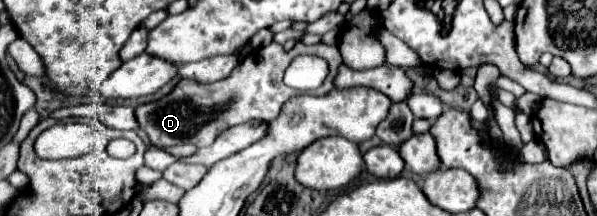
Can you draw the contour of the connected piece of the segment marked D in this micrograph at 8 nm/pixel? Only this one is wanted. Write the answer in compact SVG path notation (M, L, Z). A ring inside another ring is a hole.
M270 42L260 50L250 52L234 70L234 74L230 74L230 78L218 80L214 84L180 80L174 86L174 90L162 96L160 100L138 104L136 106L138 128L142 128L148 140L160 148L178 146L178 144L194 144L196 148L204 148L204 146L210 146L222 132L230 130L232 126L238 126L250 120L272 122L278 118L282 104L288 98L300 94L300 90L288 88L282 82L284 70L288 68L290 60L300 54L318 54L330 62L330 66L334 68L334 76L328 76L324 82L324 92L330 92L334 88L334 78L342 64L342 56L336 46L328 46L322 42L308 46L308 44L296 42L292 50L284 50L280 44Z

